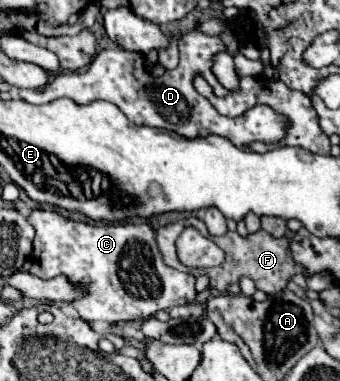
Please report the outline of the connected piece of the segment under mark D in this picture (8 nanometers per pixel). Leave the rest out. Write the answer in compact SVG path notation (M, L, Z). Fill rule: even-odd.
M197 22L193 30L189 30L179 38L179 54L181 54L179 66L167 70L163 76L153 76L147 70L145 56L141 52L129 52L125 48L105 48L91 60L91 64L83 72L63 72L55 76L55 80L49 82L41 94L19 90L19 96L31 104L45 104L55 98L73 98L79 104L89 104L93 100L107 100L115 104L135 124L173 130L185 138L219 134L231 140L239 148L249 146L253 140L261 140L261 142L281 140L285 134L285 118L279 116L279 120L269 120L271 112L268 106L257 105L237 118L229 118L229 116L221 116L209 104L207 98L195 92L193 76L195 72L201 72L205 80L213 86L217 96L229 94L229 90L223 88L213 74L213 56L217 56L219 52L227 52L227 46L219 36L203 34L199 30L199 24L201 22Z

